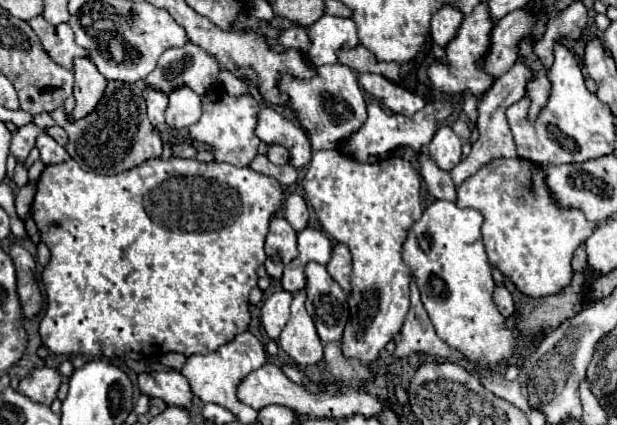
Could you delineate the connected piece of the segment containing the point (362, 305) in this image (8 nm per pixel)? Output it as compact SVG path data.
M316 151L304 175L304 191L324 231L350 247L354 257L350 321L344 329L342 351L372 363L394 335L400 333L410 307L410 269L402 261L402 245L410 227L422 217L420 175L404 157L358 163L340 151Z

